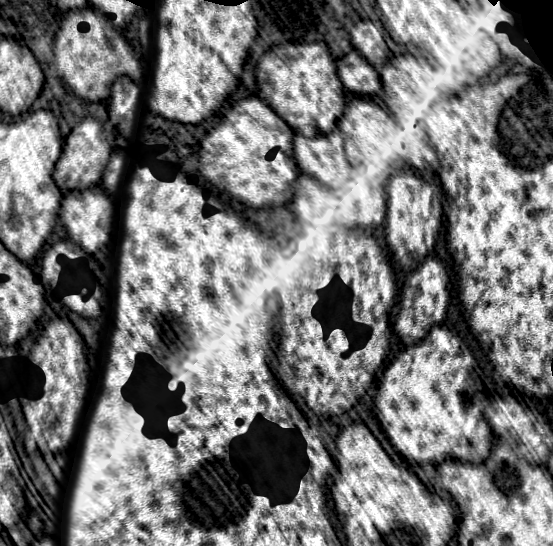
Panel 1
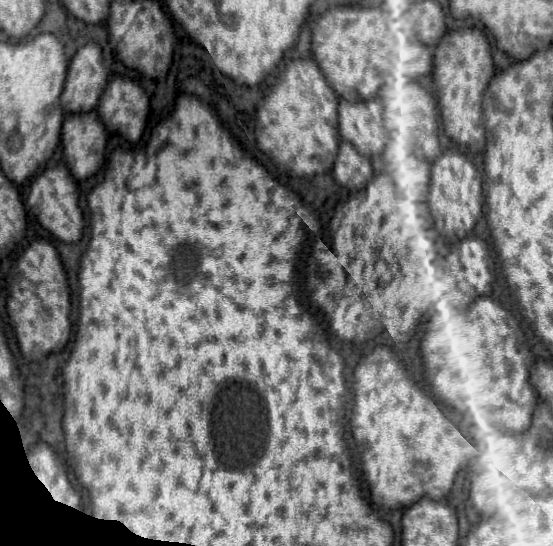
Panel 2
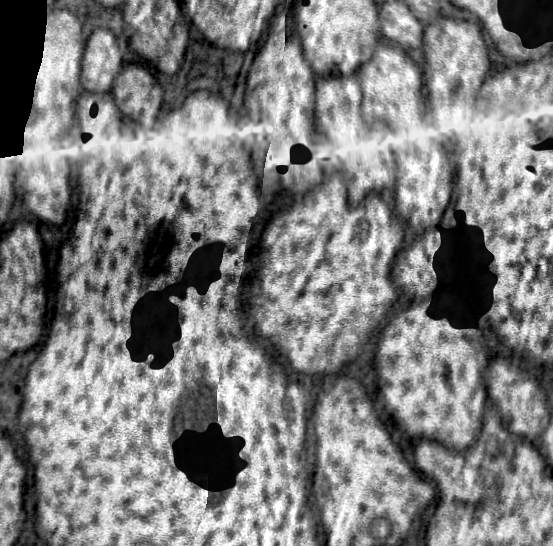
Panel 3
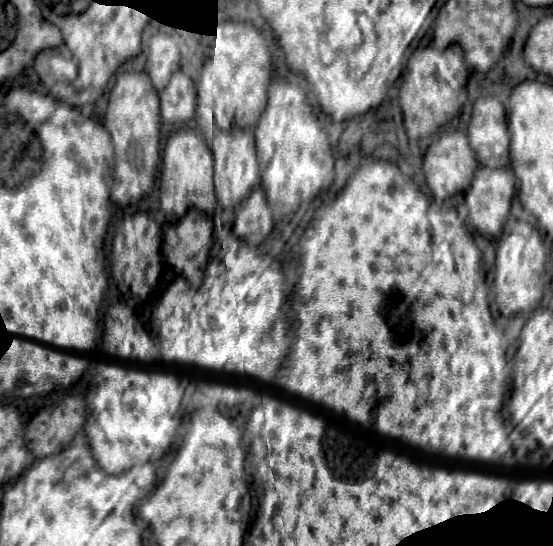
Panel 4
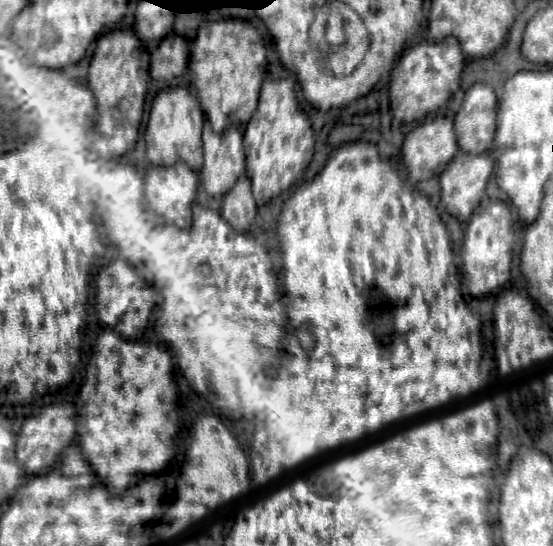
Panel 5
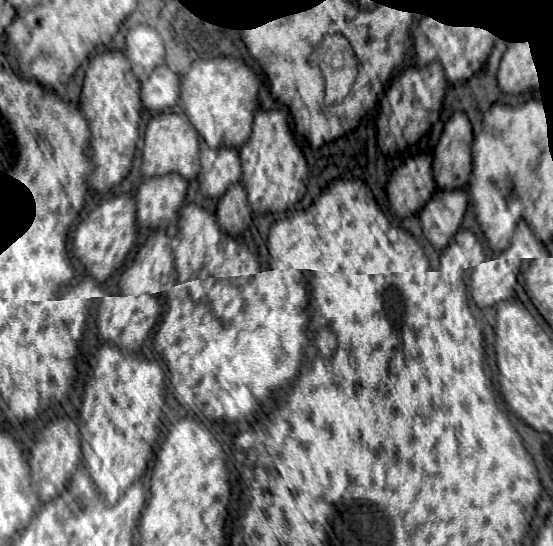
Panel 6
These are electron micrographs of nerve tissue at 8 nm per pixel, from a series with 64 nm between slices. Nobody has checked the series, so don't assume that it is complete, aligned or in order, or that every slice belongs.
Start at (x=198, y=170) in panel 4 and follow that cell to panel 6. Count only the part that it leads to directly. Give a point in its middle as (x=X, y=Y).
(x=172, y=144)

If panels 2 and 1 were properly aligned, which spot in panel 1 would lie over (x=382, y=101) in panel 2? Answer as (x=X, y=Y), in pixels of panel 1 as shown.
(x=340, y=133)

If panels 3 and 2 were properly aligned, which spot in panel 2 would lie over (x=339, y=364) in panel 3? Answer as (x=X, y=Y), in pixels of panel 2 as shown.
(x=377, y=334)

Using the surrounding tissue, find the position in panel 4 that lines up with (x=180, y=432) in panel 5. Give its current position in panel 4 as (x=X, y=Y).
(x=177, y=425)

